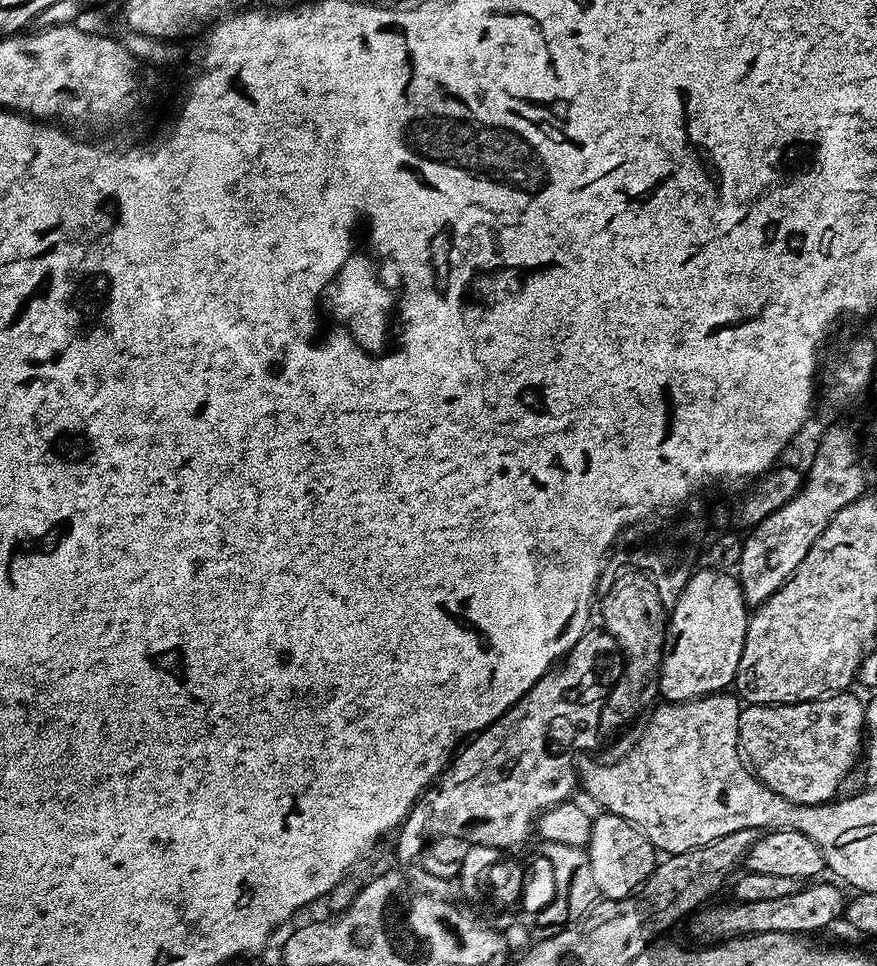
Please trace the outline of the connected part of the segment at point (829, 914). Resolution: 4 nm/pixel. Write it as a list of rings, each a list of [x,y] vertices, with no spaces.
[[[820,882],[803,887],[798,894],[790,894],[790,898],[773,898],[766,902],[746,904],[731,902],[732,904],[720,904],[717,908],[705,907],[695,913],[696,921],[692,924],[692,932],[700,936],[699,943],[704,946],[715,946],[730,940],[738,940],[741,936],[790,934],[803,937],[808,934],[804,932],[820,932],[823,928],[830,927],[839,916],[841,919],[845,915],[846,895],[844,896],[845,889],[839,883],[816,883]]]

